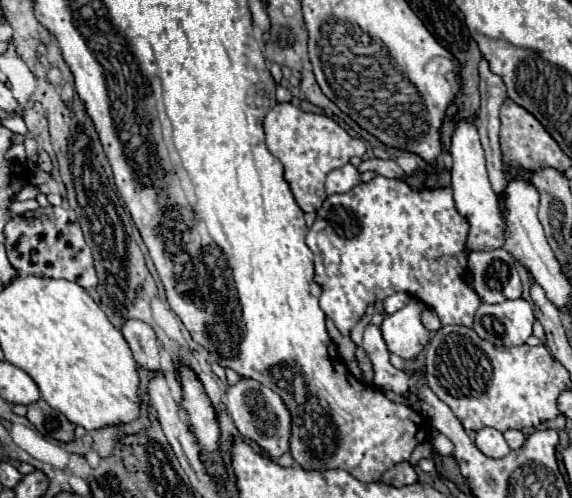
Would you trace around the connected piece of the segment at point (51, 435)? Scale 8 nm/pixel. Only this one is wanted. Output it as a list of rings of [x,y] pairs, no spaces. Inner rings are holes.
[[[43,399],[27,405],[27,419],[37,427],[41,435],[55,441],[71,441],[73,439],[73,423],[55,409],[51,409]]]

